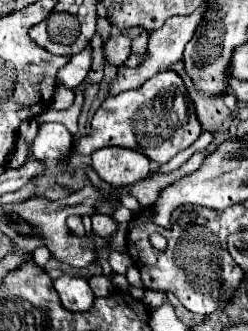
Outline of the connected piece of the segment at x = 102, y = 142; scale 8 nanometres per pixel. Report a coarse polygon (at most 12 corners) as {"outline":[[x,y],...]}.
{"outline":[[175,71],[107,97],[75,151],[167,163],[201,135]]}

